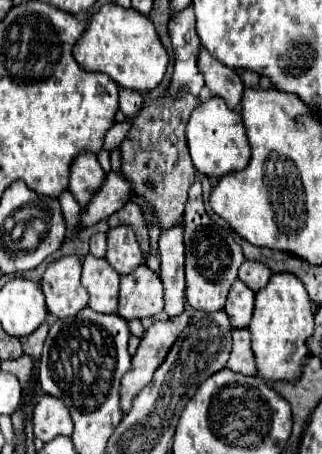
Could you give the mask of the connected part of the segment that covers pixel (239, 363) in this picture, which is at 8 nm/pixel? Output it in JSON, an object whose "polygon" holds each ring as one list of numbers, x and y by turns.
{"polygon":[[234,329,234,345,228,359,228,369,244,373,244,375,256,375,256,363,252,353,252,341,248,329]]}

